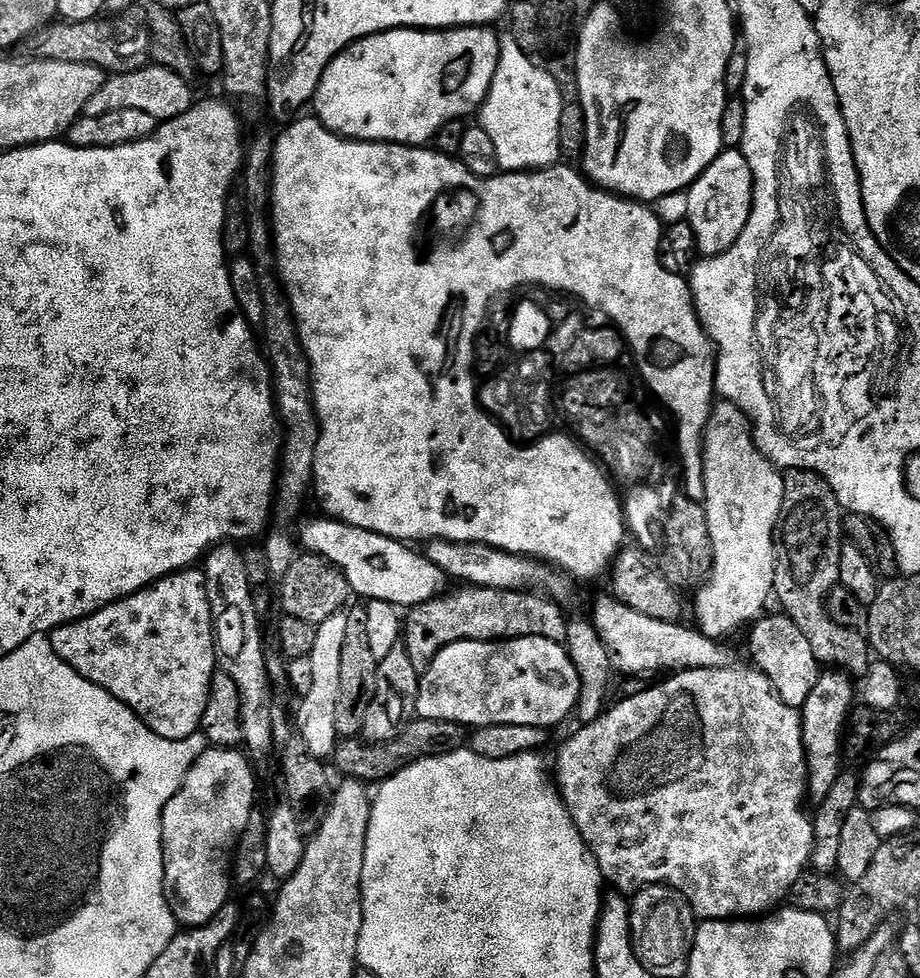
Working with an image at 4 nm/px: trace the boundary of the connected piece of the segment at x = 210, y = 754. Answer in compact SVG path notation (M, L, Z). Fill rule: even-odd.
M209 747L194 762L190 774L186 774L178 794L174 794L174 798L170 798L164 807L164 814L160 817L162 880L172 895L170 903L177 925L185 929L210 922L210 918L214 918L214 914L218 914L218 910L229 903L231 896L228 895L234 889L231 870L236 845L253 823L252 811L256 808L256 778L251 766L249 757L243 751Z

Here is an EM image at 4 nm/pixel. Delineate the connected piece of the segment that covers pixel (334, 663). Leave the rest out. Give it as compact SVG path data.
M341 610L330 614L330 618L326 618L326 622L316 625L314 650L308 655L314 679L310 691L305 696L299 697L300 705L296 708L295 731L310 750L310 754L323 762L331 757L338 743L334 717L338 706L340 663L342 662L342 645L346 638L347 621L347 611Z

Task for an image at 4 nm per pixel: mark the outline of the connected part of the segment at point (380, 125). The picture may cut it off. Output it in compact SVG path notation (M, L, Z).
M488 26L479 28L445 28L443 30L425 30L422 28L391 28L388 32L375 32L373 36L365 36L354 44L349 44L344 51L339 52L326 66L322 78L316 87L314 105L316 104L315 119L326 125L331 132L345 140L369 140L375 144L410 144L424 146L435 141L436 135L444 124L452 120L464 120L468 115L475 113L488 97L488 91L492 85L492 79L496 73L497 58L500 53L501 37L492 33Z

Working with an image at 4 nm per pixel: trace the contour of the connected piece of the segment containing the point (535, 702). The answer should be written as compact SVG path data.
M518 638L517 640L463 640L454 642L446 646L434 658L434 662L426 669L420 678L420 689L416 699L415 715L421 720L445 720L455 724L463 724L469 729L485 728L495 724L505 724L506 726L532 726L552 730L555 724L560 724L568 715L577 711L580 698L580 675L574 666L574 662L568 657L568 649L564 644L555 644L546 638Z

